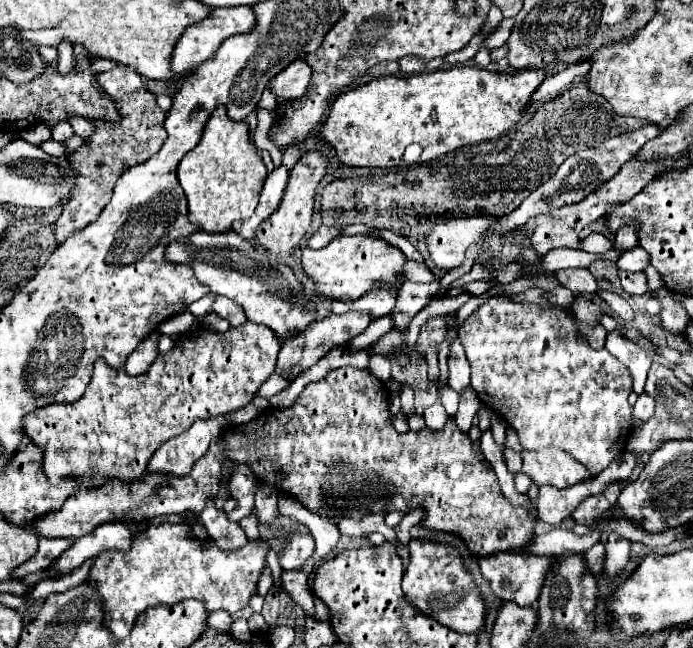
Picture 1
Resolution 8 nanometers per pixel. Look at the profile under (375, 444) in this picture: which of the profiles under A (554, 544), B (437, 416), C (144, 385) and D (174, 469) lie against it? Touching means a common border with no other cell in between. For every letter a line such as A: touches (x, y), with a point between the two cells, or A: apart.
A: touches (528, 545)
B: touches (438, 428)
C: touches (113, 481)
D: touches (193, 465)

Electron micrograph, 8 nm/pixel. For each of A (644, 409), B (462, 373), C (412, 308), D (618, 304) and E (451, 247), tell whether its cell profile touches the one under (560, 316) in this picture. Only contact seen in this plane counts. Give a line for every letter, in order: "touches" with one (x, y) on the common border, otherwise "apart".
A: touches (631, 411)
B: touches (466, 359)
C: apart
D: apart
E: apart

